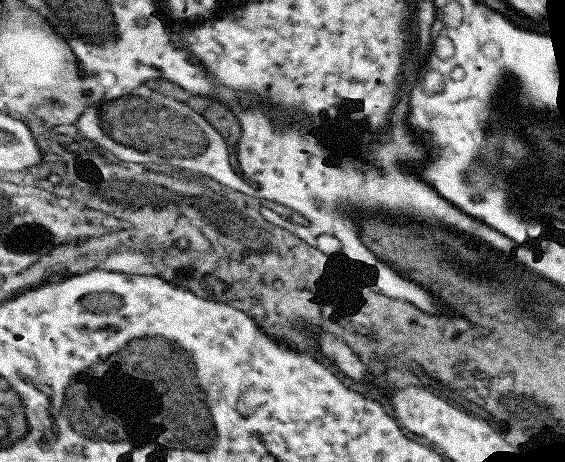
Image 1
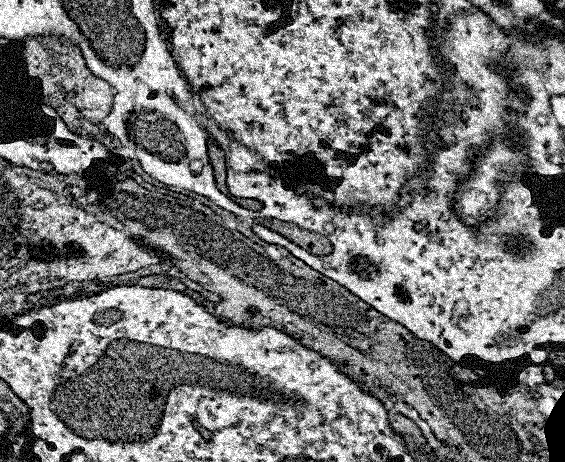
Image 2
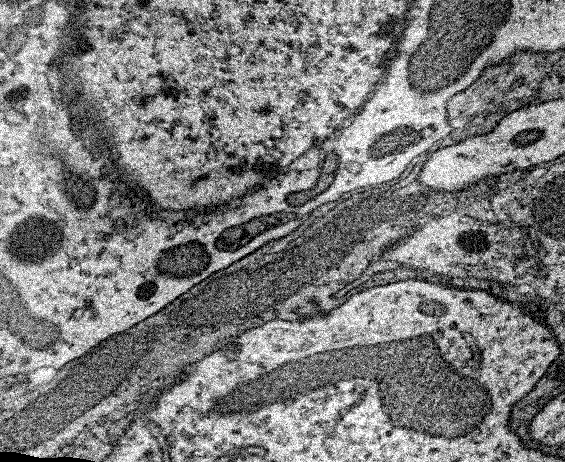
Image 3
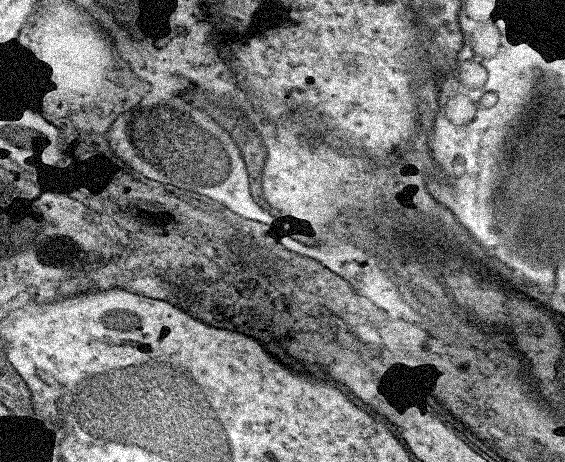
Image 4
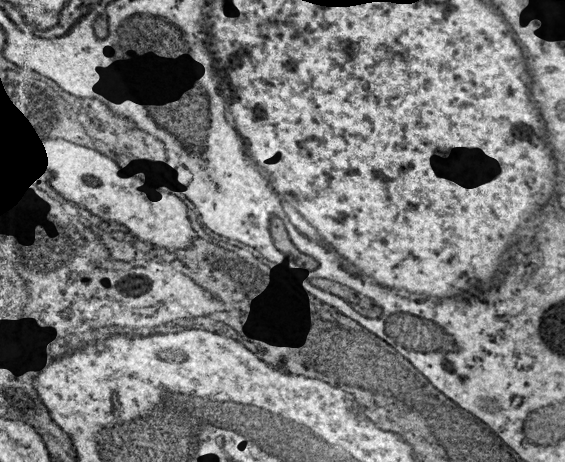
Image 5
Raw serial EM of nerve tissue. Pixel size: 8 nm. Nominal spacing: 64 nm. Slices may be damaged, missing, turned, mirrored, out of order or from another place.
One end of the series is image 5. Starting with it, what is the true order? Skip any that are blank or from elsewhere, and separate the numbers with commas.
5, 3, 2, 1, 4

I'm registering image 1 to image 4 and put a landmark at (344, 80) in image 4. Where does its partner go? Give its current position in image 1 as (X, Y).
(328, 50)

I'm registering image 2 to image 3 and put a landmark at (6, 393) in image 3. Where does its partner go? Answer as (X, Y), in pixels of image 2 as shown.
(524, 408)

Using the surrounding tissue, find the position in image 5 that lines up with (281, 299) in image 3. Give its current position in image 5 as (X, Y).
(312, 358)

